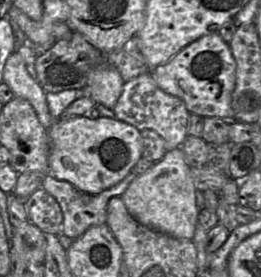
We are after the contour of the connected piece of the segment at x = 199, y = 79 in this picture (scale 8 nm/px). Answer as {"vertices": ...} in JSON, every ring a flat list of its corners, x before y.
{"vertices":[[219,33,188,44,166,63,152,68,152,77,164,92,180,98,191,114,233,120,231,96,236,83,236,61]]}

